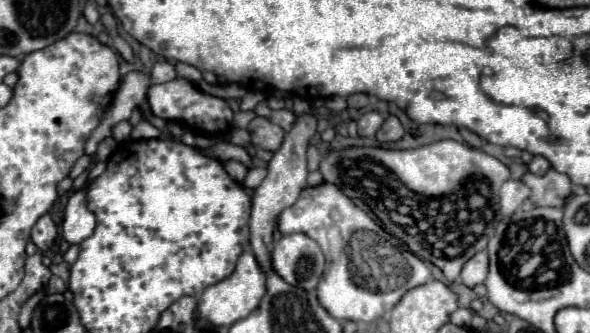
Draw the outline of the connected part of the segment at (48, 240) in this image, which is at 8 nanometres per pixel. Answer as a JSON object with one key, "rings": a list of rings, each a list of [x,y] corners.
{"rings":[[[48,213],[42,215],[42,217],[36,221],[36,225],[32,227],[32,241],[36,243],[36,247],[38,247],[42,253],[54,243],[56,235],[58,235],[58,229],[56,229],[56,225],[54,225],[54,221],[52,221],[52,217],[50,217]]]}

